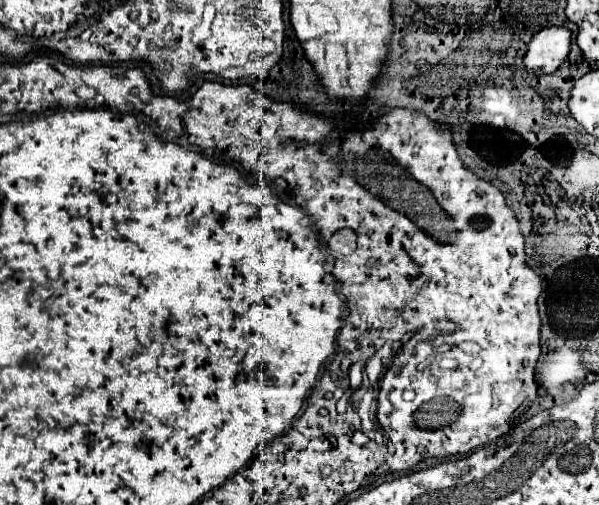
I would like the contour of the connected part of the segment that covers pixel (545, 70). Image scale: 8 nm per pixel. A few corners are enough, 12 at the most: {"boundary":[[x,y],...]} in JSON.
{"boundary":[[550,26],[532,36],[524,66],[552,74],[570,52],[570,30]]}

